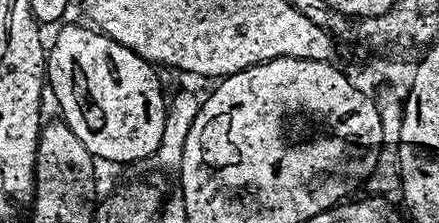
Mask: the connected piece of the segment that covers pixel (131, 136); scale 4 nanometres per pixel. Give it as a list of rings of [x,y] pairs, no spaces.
[[[61,26],[46,55],[46,83],[60,106],[63,123],[97,160],[151,160],[168,129],[169,104],[164,103],[157,68],[145,56],[126,49],[126,45],[118,45],[118,41],[91,26],[83,26]]]

